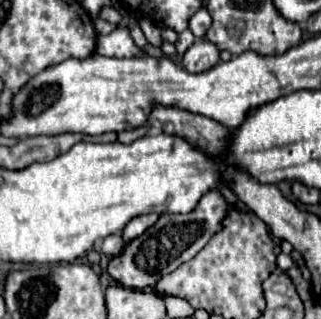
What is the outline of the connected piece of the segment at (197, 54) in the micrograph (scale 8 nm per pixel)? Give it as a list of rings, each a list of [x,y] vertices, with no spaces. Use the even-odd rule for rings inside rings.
[[[196,39],[184,53],[184,69],[190,73],[202,73],[220,61],[220,49],[208,39]]]

